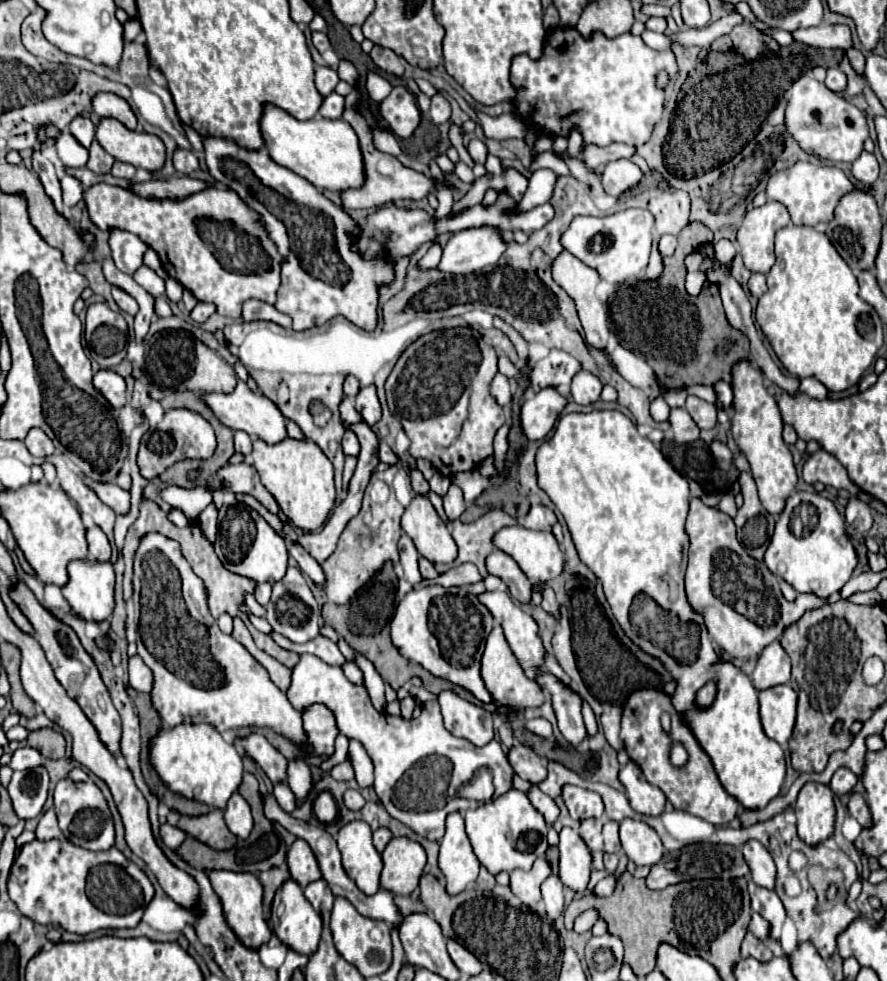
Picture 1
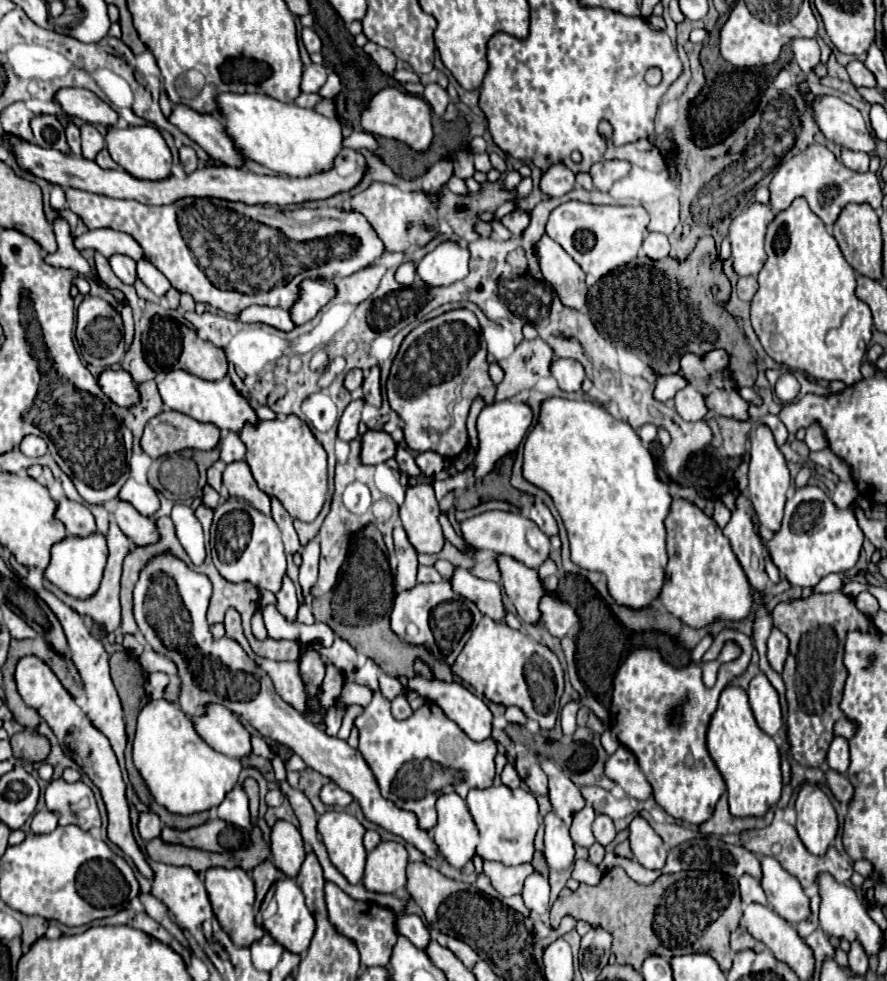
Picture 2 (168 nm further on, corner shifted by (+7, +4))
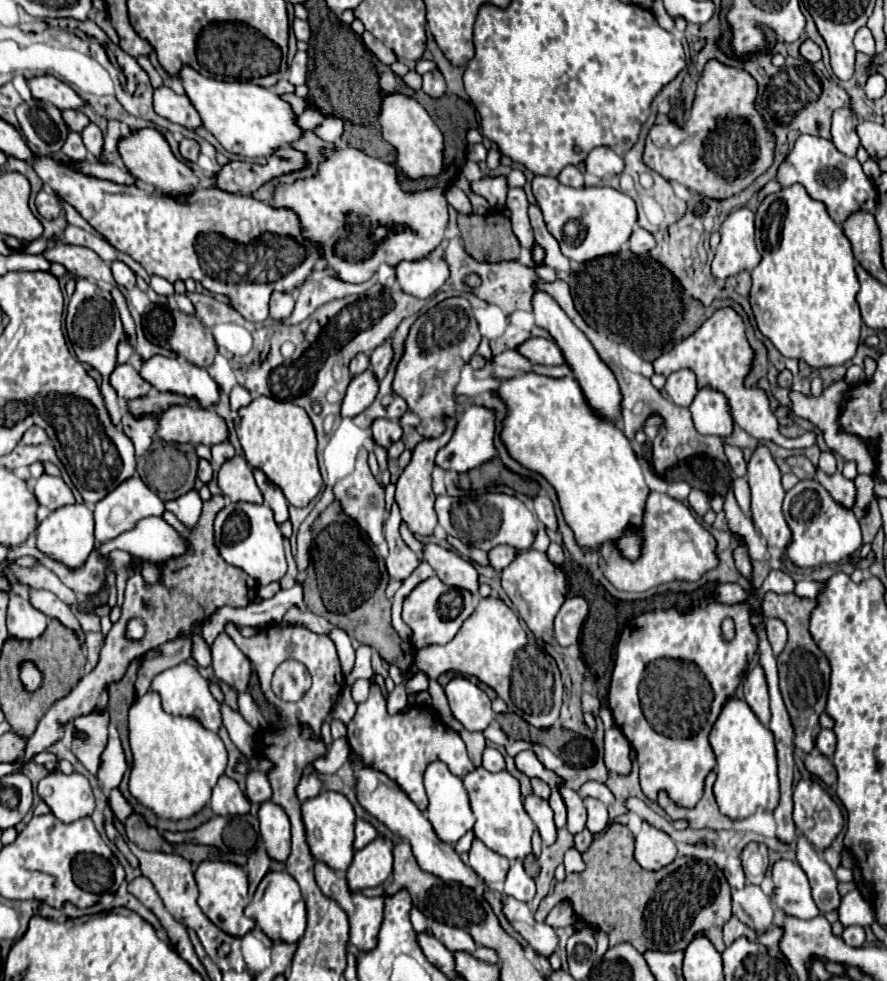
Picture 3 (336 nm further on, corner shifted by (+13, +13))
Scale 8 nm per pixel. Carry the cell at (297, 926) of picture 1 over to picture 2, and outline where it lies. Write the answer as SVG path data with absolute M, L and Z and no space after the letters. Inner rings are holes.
M294 879L276 881L276 895L273 893L278 911L274 917L264 921L264 929L284 949L292 953L304 953L314 935L316 923L304 903L304 893Z

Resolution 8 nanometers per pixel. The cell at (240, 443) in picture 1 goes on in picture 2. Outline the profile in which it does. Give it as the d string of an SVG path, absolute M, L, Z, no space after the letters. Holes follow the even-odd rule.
M234 431L224 433L224 437L220 441L220 461L224 461L224 463L242 461L244 455L246 455L246 447L240 441L238 433L234 433Z

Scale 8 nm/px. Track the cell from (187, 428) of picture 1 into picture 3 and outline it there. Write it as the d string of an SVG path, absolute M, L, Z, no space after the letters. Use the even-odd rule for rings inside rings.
M172 404L158 416L156 434L166 442L214 446L228 438L228 428L214 410Z

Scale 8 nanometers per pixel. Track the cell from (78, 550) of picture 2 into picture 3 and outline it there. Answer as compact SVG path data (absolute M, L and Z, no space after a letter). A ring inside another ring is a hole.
M72 504L52 512L38 526L36 548L66 568L82 568L94 550L94 516L86 504Z

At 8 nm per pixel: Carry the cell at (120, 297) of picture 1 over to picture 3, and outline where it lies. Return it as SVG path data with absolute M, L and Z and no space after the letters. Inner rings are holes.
M124 334L118 344L118 362L124 364L124 362L128 362L130 356L132 356L132 344L130 344L130 338Z

